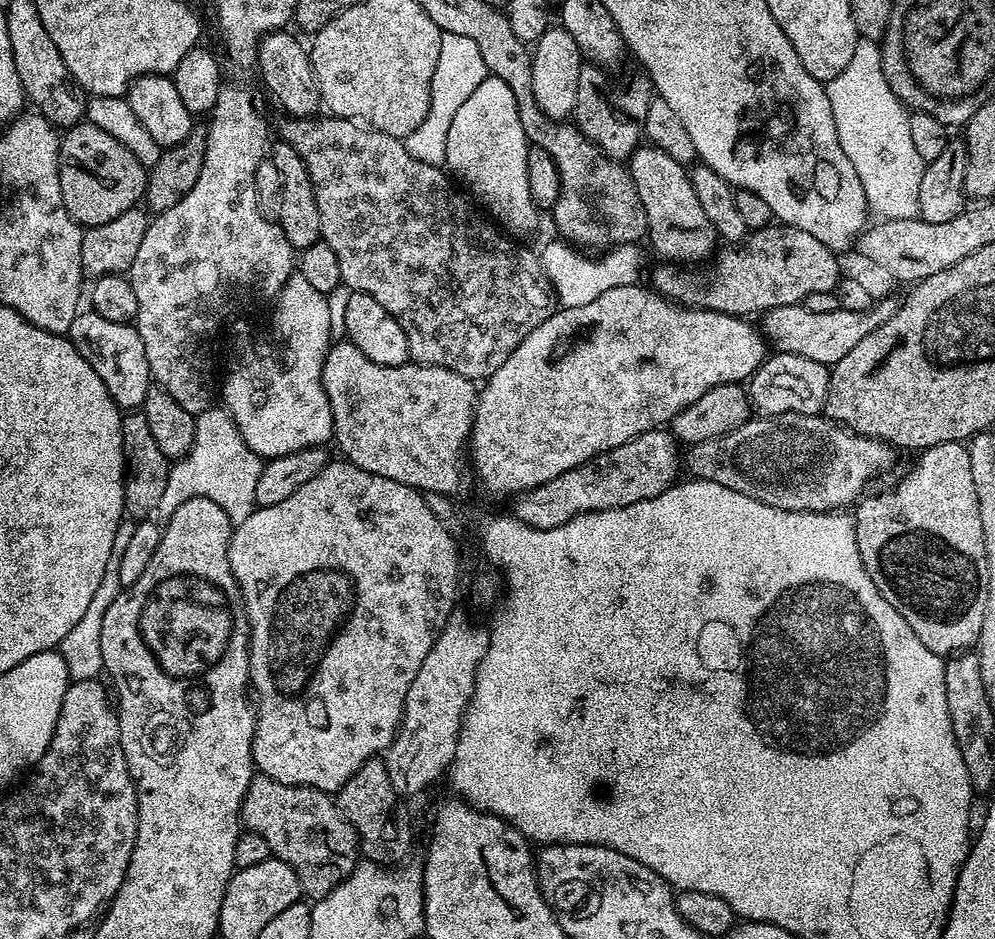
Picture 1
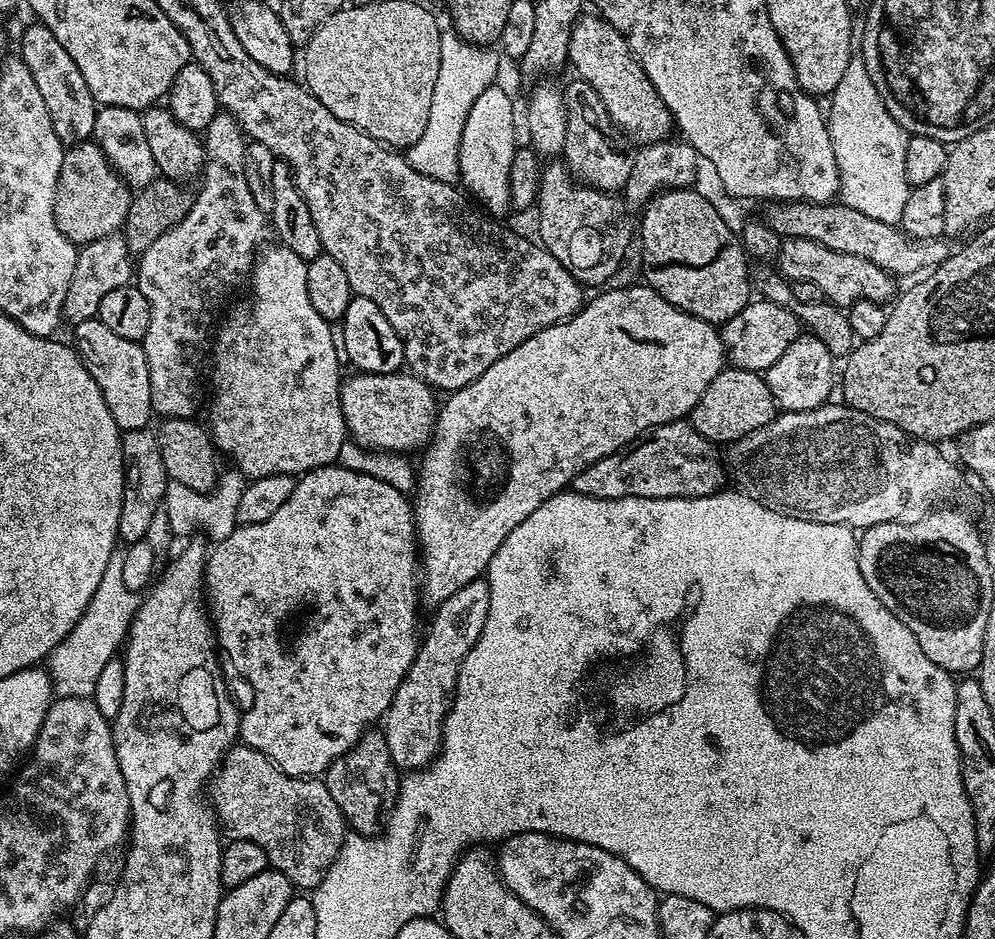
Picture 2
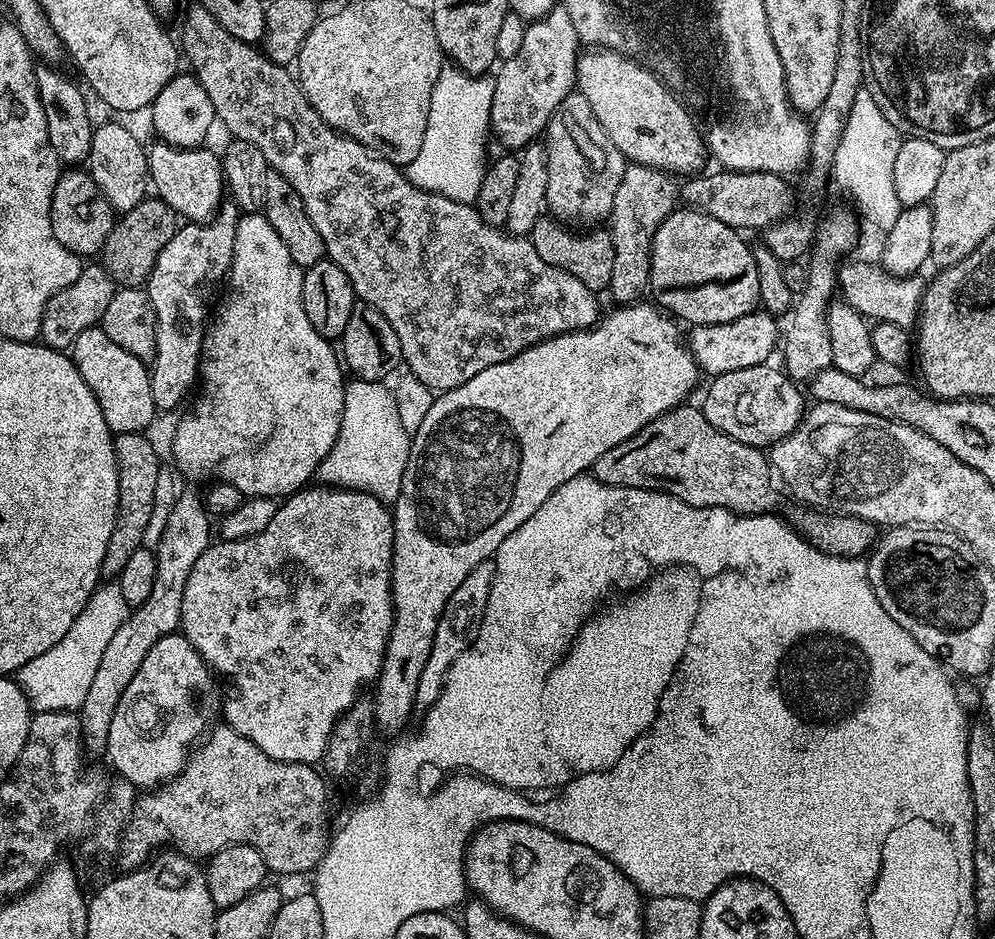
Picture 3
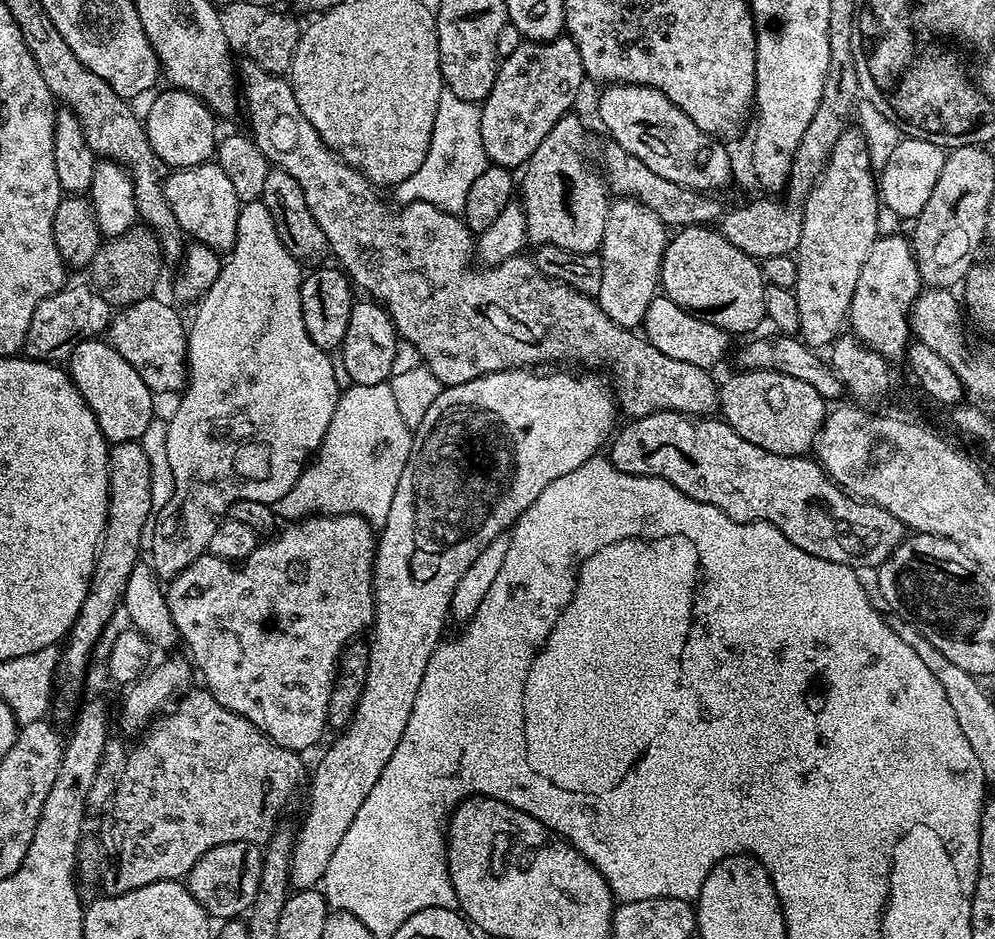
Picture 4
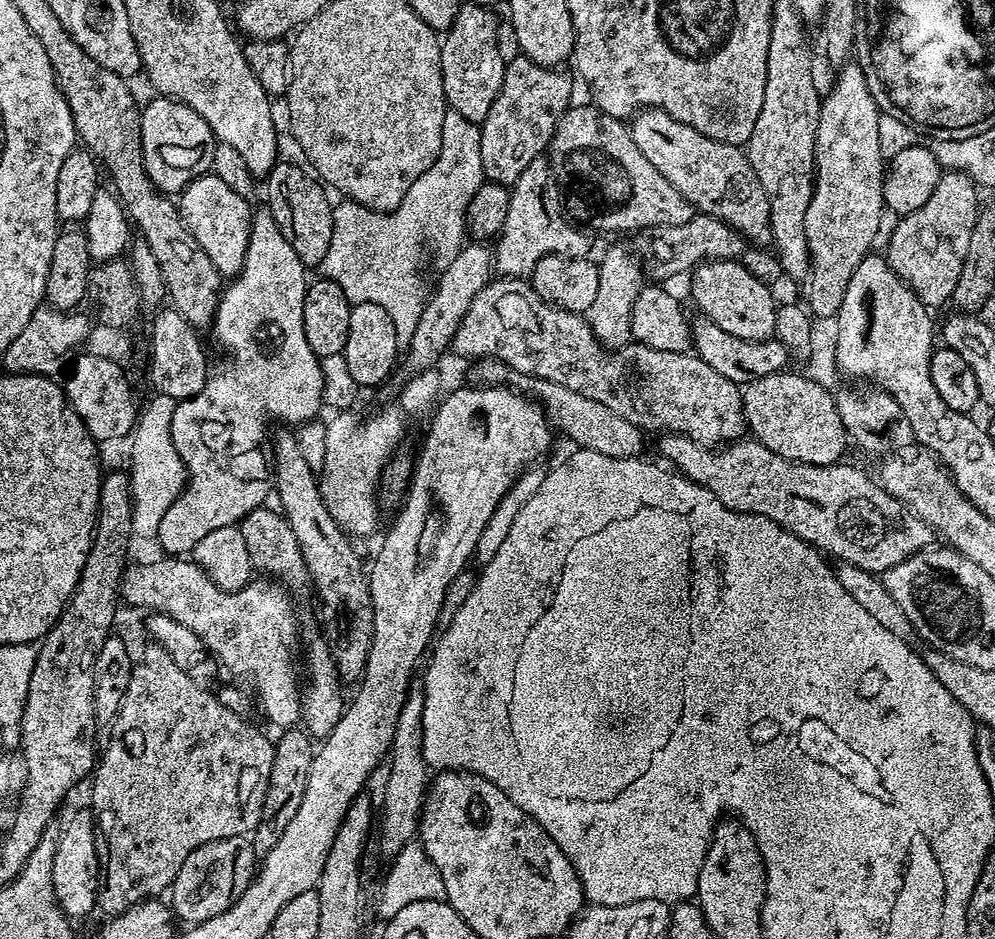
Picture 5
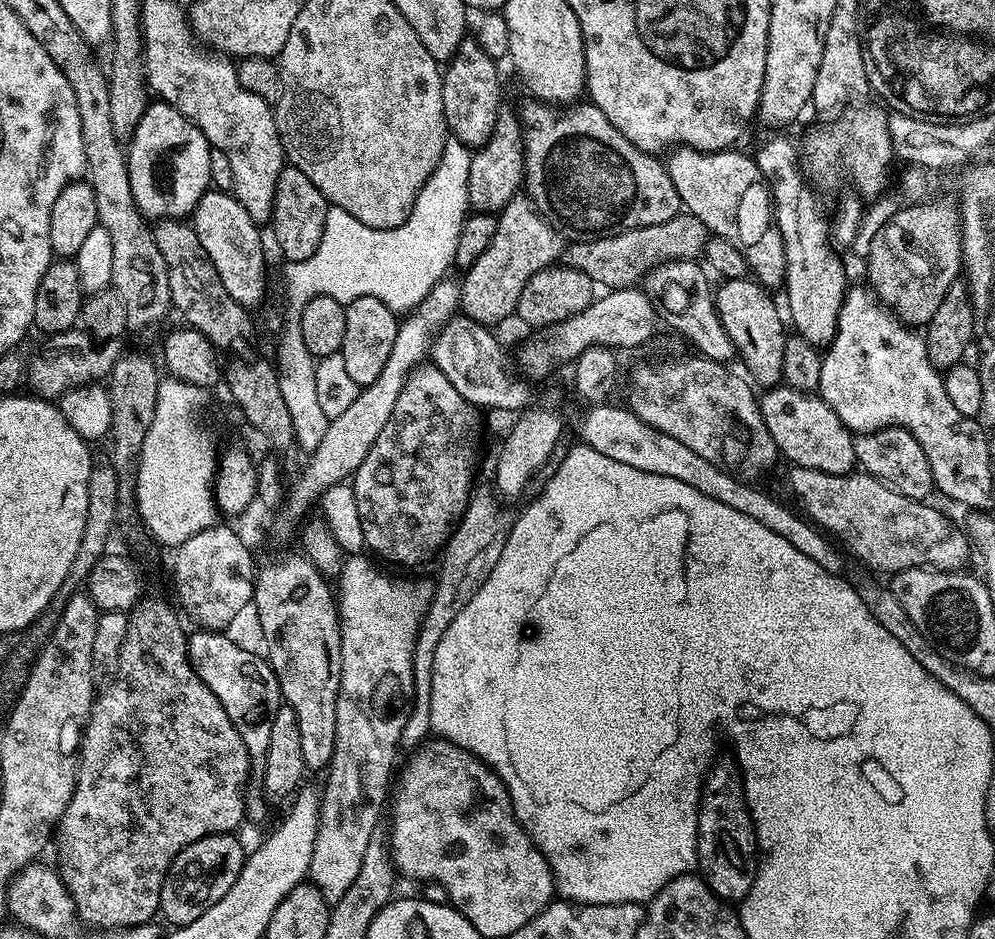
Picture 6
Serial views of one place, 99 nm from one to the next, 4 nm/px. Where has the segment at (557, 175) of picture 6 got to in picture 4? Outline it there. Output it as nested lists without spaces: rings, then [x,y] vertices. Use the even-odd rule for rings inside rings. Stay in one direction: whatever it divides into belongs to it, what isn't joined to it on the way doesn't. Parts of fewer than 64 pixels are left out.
[[[611,142],[605,144],[602,175],[609,189],[611,189],[617,197],[638,198],[641,204],[646,205],[650,210],[654,210],[654,214],[658,214],[658,218],[662,223],[672,230],[708,226],[713,222],[719,221],[722,215],[722,207],[720,208],[719,202],[715,200],[717,198],[715,195],[706,192],[695,192],[694,189],[687,188],[686,186],[678,186],[678,182],[670,182],[666,178],[654,174],[654,170],[650,170],[650,166],[646,166],[646,162],[638,162],[638,158],[634,158],[634,154],[622,150],[622,146]]]

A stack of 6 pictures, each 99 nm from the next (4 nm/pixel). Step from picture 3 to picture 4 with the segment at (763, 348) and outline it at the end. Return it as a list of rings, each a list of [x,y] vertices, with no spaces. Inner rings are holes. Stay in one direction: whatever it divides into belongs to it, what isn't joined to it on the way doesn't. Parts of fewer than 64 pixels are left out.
[[[658,294],[650,302],[642,325],[642,335],[655,348],[662,350],[666,358],[678,358],[678,362],[690,362],[694,366],[709,370],[715,369],[715,364],[723,362],[724,355],[728,352],[728,340],[730,340],[729,333],[714,326],[708,320],[695,316],[693,312],[686,311],[663,294]]]

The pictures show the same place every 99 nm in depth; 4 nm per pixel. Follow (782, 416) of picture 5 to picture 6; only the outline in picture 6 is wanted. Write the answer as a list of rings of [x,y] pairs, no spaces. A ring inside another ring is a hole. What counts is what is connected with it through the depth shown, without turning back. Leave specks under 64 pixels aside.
[[[772,386],[767,389],[765,396],[759,397],[760,413],[766,422],[766,430],[770,430],[770,438],[774,438],[777,453],[789,460],[789,465],[810,470],[822,470],[826,474],[846,474],[857,467],[854,454],[854,436],[848,427],[830,410],[825,400],[810,392],[799,392],[787,386]]]

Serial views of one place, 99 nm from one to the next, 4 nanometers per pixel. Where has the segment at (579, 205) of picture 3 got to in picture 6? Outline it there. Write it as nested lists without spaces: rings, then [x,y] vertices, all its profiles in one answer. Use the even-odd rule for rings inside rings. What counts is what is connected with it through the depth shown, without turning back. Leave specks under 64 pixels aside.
[[[517,194],[508,205],[501,210],[496,216],[498,222],[498,230],[494,234],[494,238],[490,238],[490,246],[486,246],[486,250],[482,250],[482,254],[478,258],[478,262],[474,262],[463,273],[464,280],[460,285],[460,306],[463,315],[469,316],[474,322],[485,326],[497,326],[509,315],[515,313],[516,303],[522,294],[522,290],[526,287],[526,282],[530,282],[530,278],[534,278],[534,274],[538,274],[544,268],[553,267],[563,257],[566,247],[565,237],[555,232],[551,224],[537,212],[536,207],[531,204],[527,195]]]

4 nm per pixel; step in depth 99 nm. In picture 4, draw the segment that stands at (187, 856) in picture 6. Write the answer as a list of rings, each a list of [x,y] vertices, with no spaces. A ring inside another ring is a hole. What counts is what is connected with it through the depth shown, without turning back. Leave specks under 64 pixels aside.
[[[230,842],[222,846],[214,846],[214,850],[206,850],[198,862],[188,871],[186,883],[190,894],[208,911],[209,917],[236,918],[247,913],[254,902],[254,894],[258,894],[258,878],[262,878],[262,862],[264,853],[261,845],[246,842]]]

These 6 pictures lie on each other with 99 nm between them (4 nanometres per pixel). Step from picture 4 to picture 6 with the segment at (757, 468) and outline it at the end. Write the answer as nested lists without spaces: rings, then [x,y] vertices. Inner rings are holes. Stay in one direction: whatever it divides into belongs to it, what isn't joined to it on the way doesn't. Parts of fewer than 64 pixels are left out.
[[[793,467],[791,471],[788,488],[796,499],[795,507],[829,537],[835,538],[845,549],[848,547],[862,563],[887,574],[904,572],[907,568],[936,568],[939,572],[954,572],[965,567],[964,559],[968,552],[970,556],[967,535],[961,529],[959,532],[938,509],[931,508],[931,503],[906,498],[863,470],[826,474],[822,470]]]

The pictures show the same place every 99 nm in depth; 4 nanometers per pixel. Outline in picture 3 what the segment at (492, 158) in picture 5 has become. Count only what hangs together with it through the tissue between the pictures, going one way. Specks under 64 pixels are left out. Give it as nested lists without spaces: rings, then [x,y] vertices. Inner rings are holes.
[[[563,6],[551,8],[542,18],[531,21],[514,58],[503,61],[494,72],[494,102],[490,106],[490,132],[508,150],[523,150],[545,131],[562,98],[576,88],[578,30]]]

